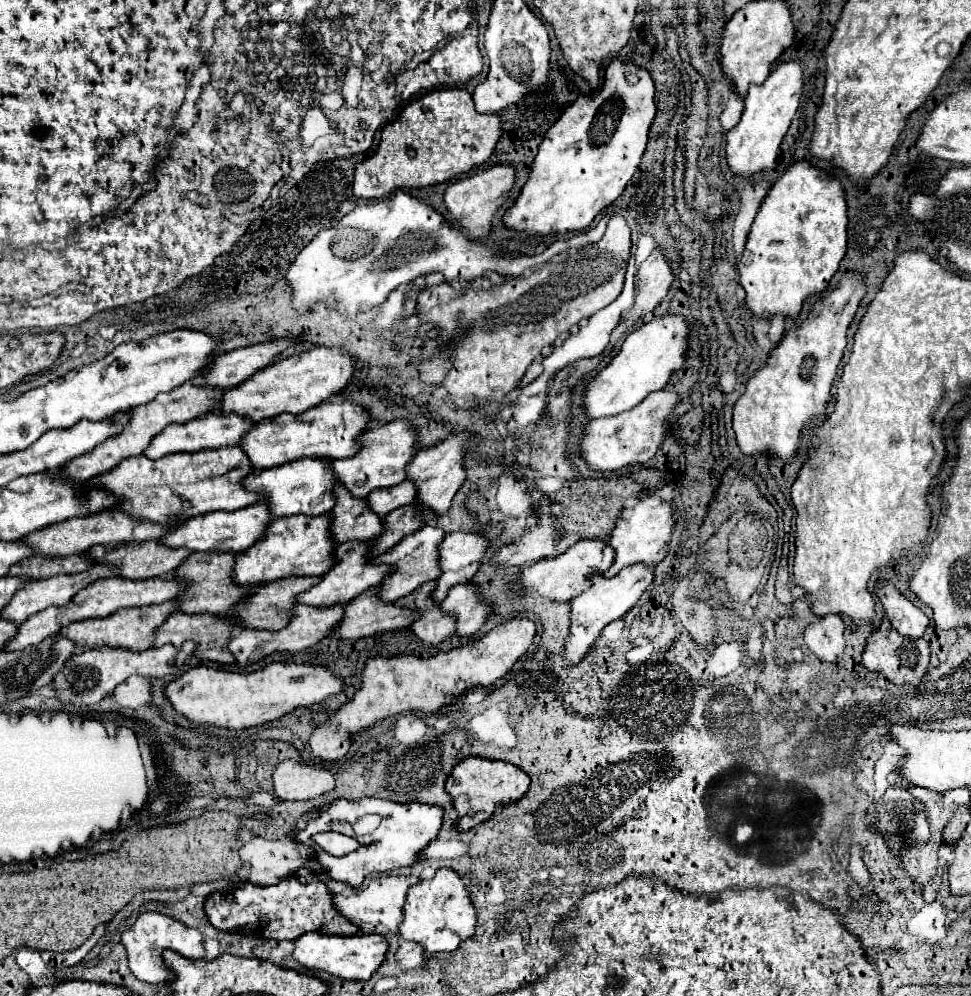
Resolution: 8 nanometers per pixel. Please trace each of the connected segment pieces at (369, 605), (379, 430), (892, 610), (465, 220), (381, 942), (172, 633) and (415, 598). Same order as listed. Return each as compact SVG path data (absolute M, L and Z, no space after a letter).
M371 586L345 604L343 622L335 628L335 638L341 640L361 640L383 632L397 632L413 622L413 612L407 608L393 606L389 602L377 600L379 586Z
M395 420L389 424L373 426L367 432L363 432L357 438L357 442L361 444L361 448L351 458L331 462L335 480L341 486L345 486L355 498L365 498L375 488L389 488L389 486L395 486L405 480L405 464L415 454L415 450L413 450L415 434L407 422Z
M881 582L877 588L877 596L885 608L887 618L901 636L921 638L925 634L925 630L929 628L929 618L923 614L921 608L911 604L895 586Z
M493 166L493 168L481 170L475 176L467 176L463 180L451 184L445 190L445 194L443 194L445 208L451 214L451 218L455 220L455 224L465 228L473 240L483 240L489 234L495 210L507 200L513 180L515 180L515 170L511 166Z
M309 932L293 940L293 958L309 970L321 970L337 978L345 980L369 980L371 974L381 966L385 952L387 952L387 940L379 934L353 934L353 936L329 936L319 932Z
M171 614L155 630L153 648L163 646L167 642L173 642L175 646L181 646L183 642L191 640L191 642L195 642L195 654L193 654L195 658L199 658L199 660L211 660L211 662L219 662L219 664L233 664L235 658L233 658L233 654L227 648L227 642L233 636L233 630L235 630L235 626L231 622L225 622L219 616L207 616L207 614L203 614L203 616L199 616L199 614L195 614L195 616L189 616L189 614Z
M427 582L419 586L411 596L399 598L399 606L411 606L419 618L411 624L409 632L423 644L423 646L435 646L447 636L453 634L453 618L443 614L437 604L429 598L429 592L433 590L433 582Z

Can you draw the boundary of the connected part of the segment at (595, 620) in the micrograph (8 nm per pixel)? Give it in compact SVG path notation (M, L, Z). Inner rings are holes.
M635 564L635 566L623 568L613 578L591 576L589 580L591 580L591 586L581 596L577 596L569 602L569 606L571 606L571 614L569 614L571 624L569 624L569 634L565 638L565 644L563 644L563 660L565 660L567 666L577 664L587 654L587 650L591 648L591 644L595 642L599 632L607 624L611 624L613 620L621 618L629 608L633 608L637 604L637 600L645 592L645 588L651 584L653 572L651 572L649 566Z

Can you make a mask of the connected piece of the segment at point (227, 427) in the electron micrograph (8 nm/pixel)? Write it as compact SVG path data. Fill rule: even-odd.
M205 414L203 418L195 418L191 422L185 424L171 424L165 426L153 440L151 446L147 446L147 450L143 452L147 458L157 460L163 458L167 454L175 454L175 452L199 452L199 450L213 450L213 448L223 448L223 446L233 446L237 442L241 442L241 436L253 426L251 420L247 418L239 418L235 414L229 416L217 416L217 414Z

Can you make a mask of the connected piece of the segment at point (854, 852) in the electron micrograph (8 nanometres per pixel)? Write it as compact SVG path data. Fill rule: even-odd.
M851 844L849 846L849 866L847 866L849 876L859 888L867 888L871 882L871 874L863 862L863 846L861 844Z

